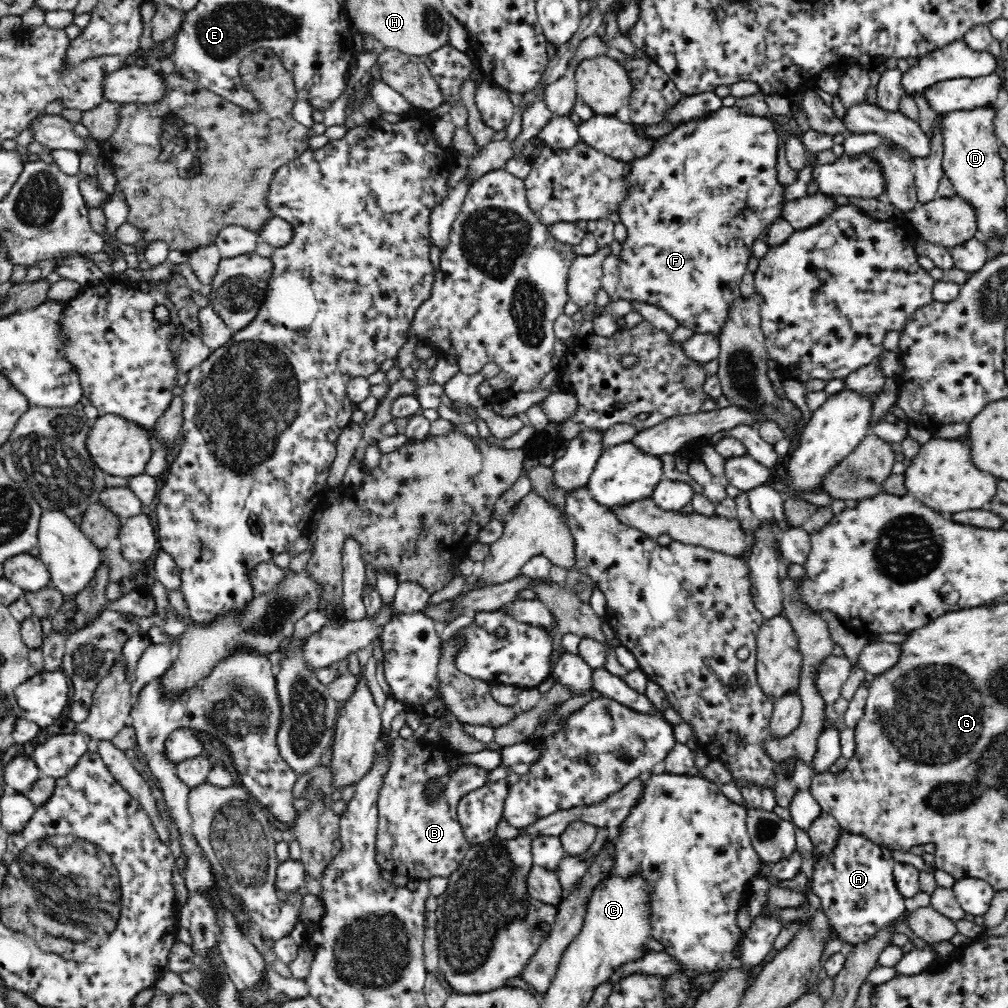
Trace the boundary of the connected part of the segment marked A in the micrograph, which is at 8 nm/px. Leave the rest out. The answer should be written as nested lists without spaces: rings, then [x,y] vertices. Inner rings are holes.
[[[842,831],[840,834],[833,851],[815,862],[811,888],[814,894],[820,897],[820,909],[829,918],[838,938],[851,945],[869,941],[877,935],[881,928],[888,927],[892,922],[906,914],[905,898],[900,894],[893,875],[894,863],[895,860],[890,849],[874,844],[864,836],[846,831]]]

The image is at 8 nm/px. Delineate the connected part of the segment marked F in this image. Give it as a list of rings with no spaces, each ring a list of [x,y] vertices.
[[[736,105],[722,106],[720,110],[711,112],[700,119],[692,119],[682,122],[672,132],[658,136],[646,156],[626,161],[626,199],[619,205],[617,213],[620,221],[626,227],[627,236],[622,242],[622,248],[618,258],[619,280],[616,286],[616,294],[619,298],[626,300],[642,300],[654,306],[660,306],[674,316],[680,326],[692,328],[694,333],[709,333],[718,336],[723,330],[724,322],[728,318],[728,309],[732,302],[741,296],[740,282],[748,270],[748,262],[752,258],[753,243],[759,239],[766,238],[770,226],[776,220],[782,218],[783,204],[786,202],[784,186],[779,181],[777,171],[778,158],[778,134],[774,131],[773,123],[769,116],[748,116]]]

